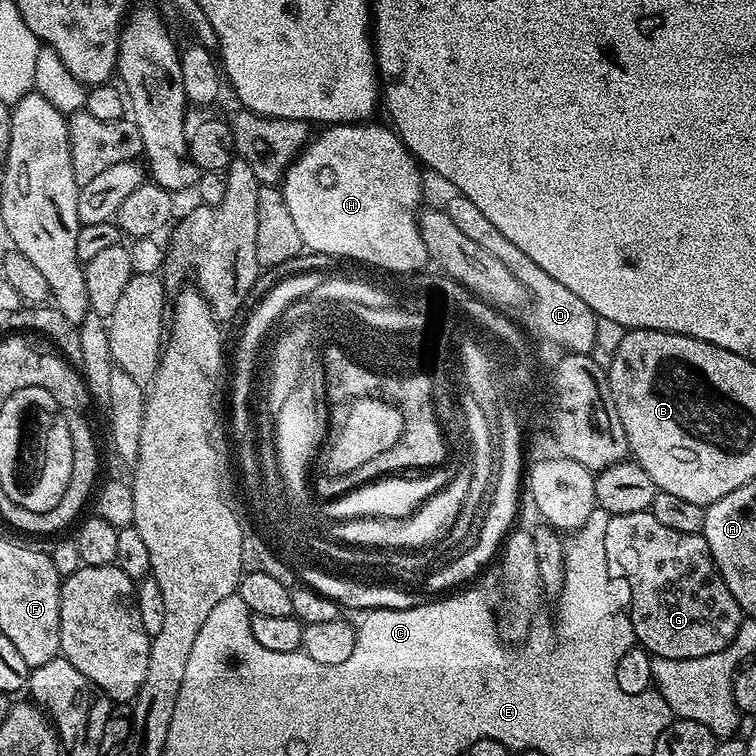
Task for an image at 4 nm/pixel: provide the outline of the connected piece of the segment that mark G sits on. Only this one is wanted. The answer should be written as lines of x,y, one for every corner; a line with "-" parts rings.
651,510
609,515
606,522
606,562
608,563
608,571
612,573
613,577
620,579
621,576
628,583
628,596
632,599
632,604
630,603
632,629
636,635
636,644
643,648
645,652
653,657
661,656
662,658
681,660
682,658
706,658
706,654
718,654
718,650
726,650
733,647
736,635
738,634
738,626
742,619
742,613
738,602
734,598
734,594
730,594
730,590
726,586
726,582
722,578
714,558
710,554
710,546
706,542
704,535
679,533
678,530
662,526
662,523
658,522

